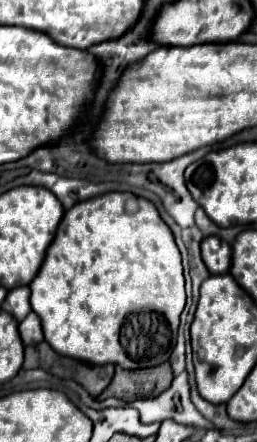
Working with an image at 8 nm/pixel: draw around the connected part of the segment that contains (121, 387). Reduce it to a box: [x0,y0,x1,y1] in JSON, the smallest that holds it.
[100,362,172,402]

